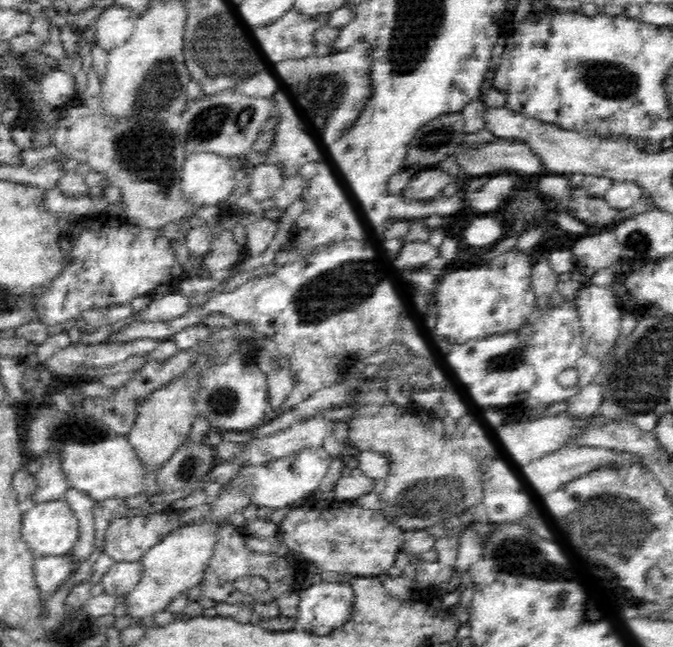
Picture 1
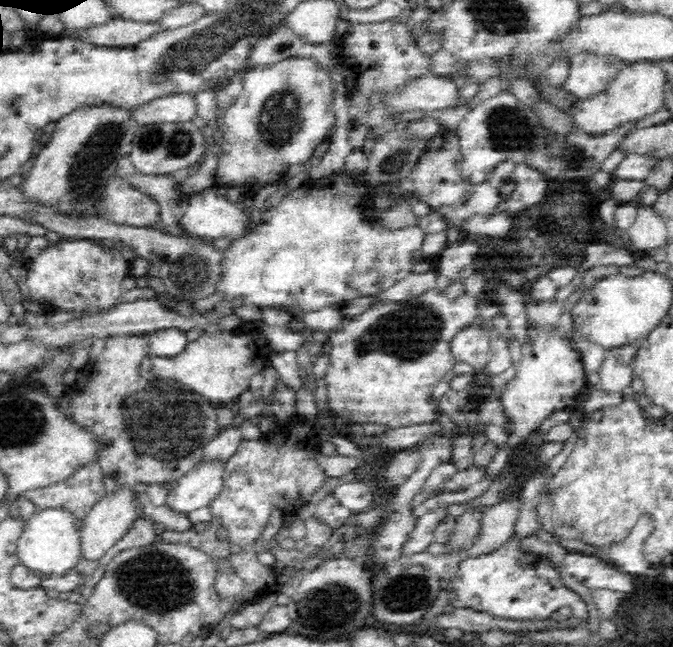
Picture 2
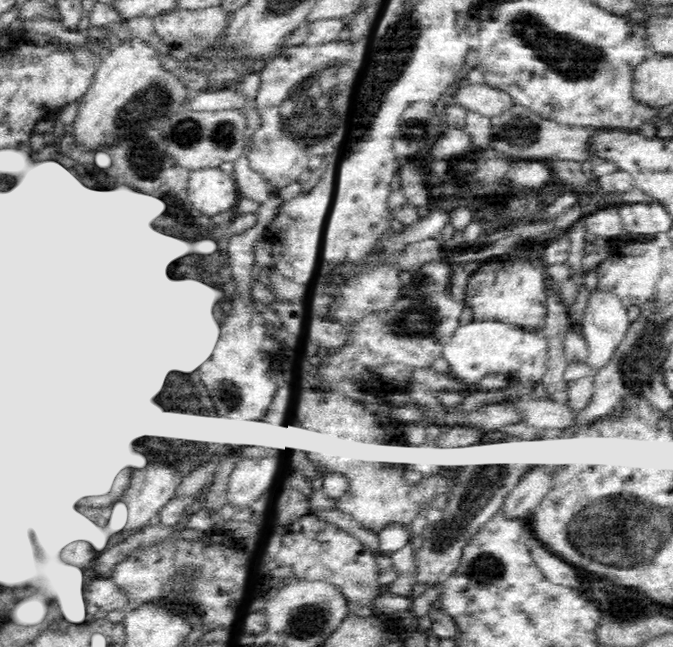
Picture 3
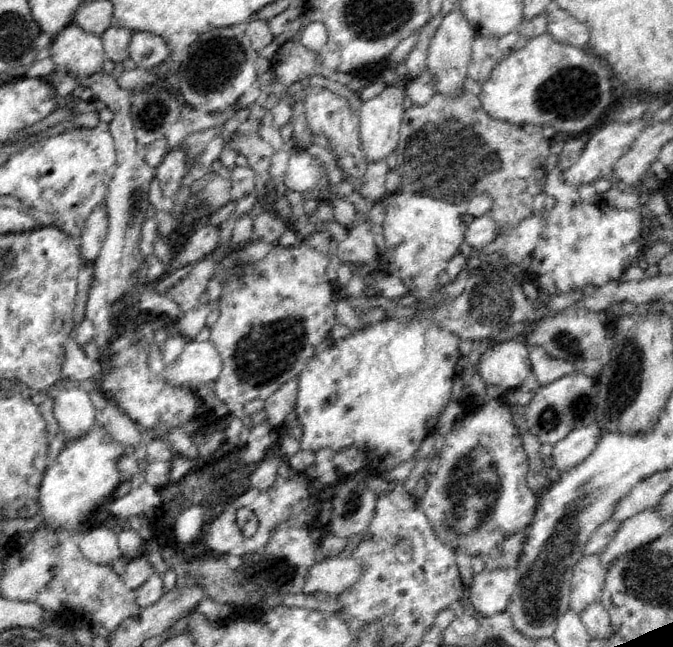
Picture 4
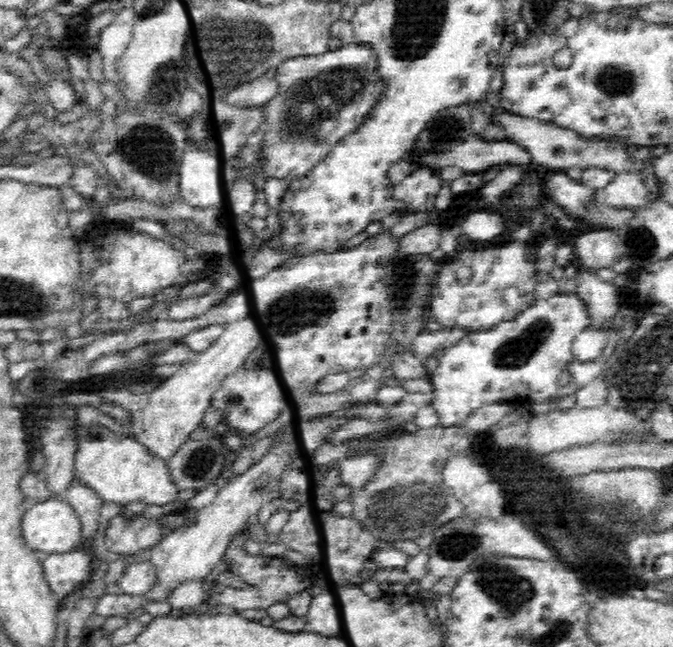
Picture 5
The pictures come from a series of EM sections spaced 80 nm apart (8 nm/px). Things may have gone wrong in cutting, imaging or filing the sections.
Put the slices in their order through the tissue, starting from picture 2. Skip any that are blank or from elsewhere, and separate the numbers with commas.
2, 4, 3, 1, 5

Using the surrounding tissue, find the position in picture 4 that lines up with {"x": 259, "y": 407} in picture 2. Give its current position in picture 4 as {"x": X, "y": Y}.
{"x": 368, "y": 214}

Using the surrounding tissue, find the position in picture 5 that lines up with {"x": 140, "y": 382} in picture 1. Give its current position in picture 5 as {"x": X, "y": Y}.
{"x": 146, "y": 383}

